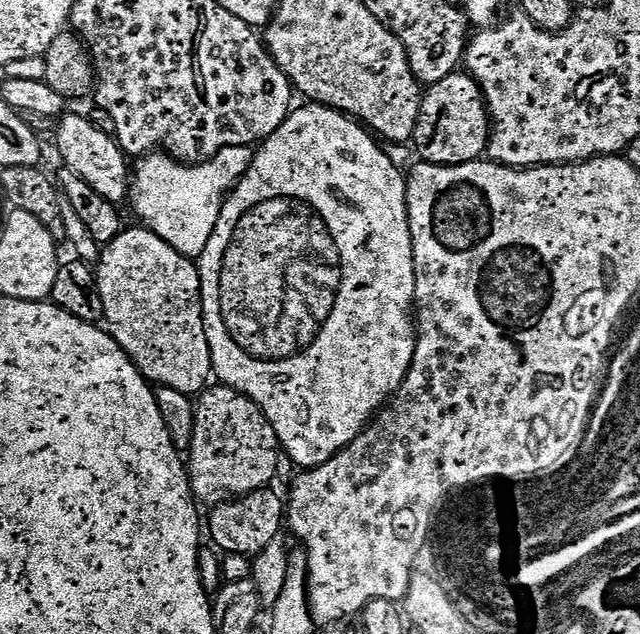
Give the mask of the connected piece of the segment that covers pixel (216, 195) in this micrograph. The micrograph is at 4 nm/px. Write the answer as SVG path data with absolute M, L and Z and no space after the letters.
M249 147L222 148L202 164L182 163L162 150L153 151L133 165L128 204L142 219L139 220L141 227L149 228L164 238L164 242L180 254L197 258L201 256L204 246L208 246L212 230L216 230L216 222L227 196L249 170L252 161L254 152Z

